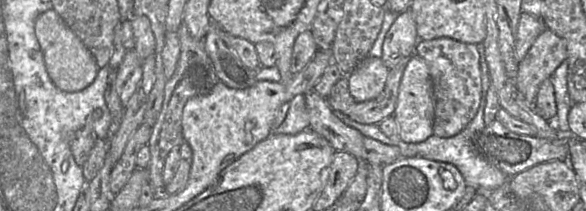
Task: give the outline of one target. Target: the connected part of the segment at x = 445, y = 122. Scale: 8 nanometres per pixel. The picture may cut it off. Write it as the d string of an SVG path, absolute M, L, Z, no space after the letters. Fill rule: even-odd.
M441 37L419 40L415 53L424 59L433 86L434 121L433 135L452 137L461 132L477 113L481 98L481 73L479 53L475 44Z

